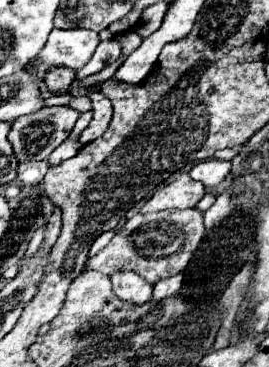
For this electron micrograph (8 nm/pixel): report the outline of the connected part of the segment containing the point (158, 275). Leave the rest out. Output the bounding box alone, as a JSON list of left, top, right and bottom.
[85,209,203,285]

